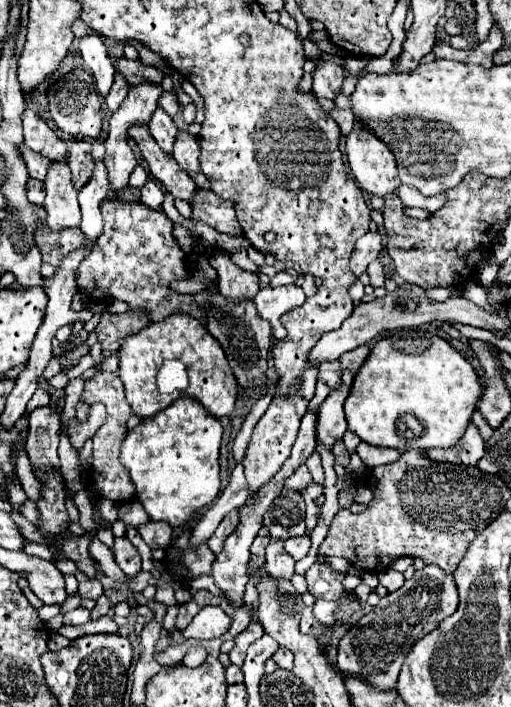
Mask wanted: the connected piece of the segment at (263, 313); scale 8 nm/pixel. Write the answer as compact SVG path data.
M295 284L274 288L267 286L260 289L253 298L257 306L257 314L271 322L272 328L276 330L277 340L282 340L286 336L286 330L280 322L281 314L298 308L299 304L303 304L305 300L304 291Z

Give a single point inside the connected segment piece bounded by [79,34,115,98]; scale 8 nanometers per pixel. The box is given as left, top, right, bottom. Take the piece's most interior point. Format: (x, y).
(92, 49)

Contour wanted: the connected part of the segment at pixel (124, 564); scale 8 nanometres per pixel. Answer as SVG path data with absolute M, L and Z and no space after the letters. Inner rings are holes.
M115 538L115 544L111 550L115 554L115 562L125 574L135 576L141 570L141 556L127 538Z

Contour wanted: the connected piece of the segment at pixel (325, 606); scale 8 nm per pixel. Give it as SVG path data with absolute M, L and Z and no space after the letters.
M317 600L315 606L313 606L313 616L317 622L321 622L325 628L333 626L333 610L335 610L335 604L333 602L325 602L325 600Z

